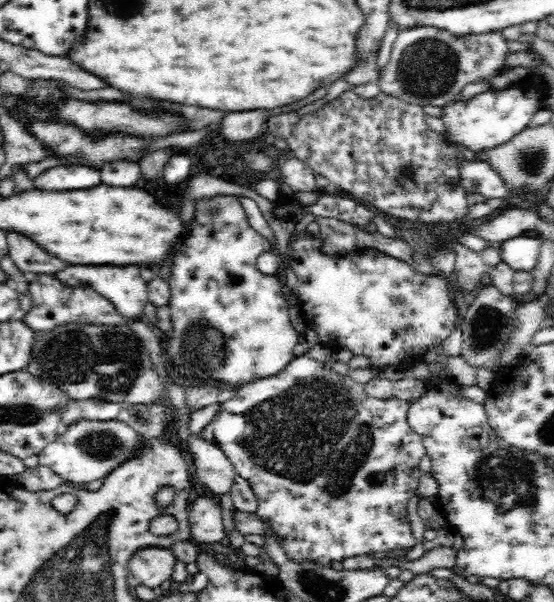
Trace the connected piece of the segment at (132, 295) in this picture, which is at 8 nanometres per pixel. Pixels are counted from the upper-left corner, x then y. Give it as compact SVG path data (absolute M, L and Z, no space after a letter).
M72 265L64 271L58 271L54 275L60 279L60 283L66 285L86 285L92 287L96 293L106 297L114 303L114 307L130 317L130 319L144 319L144 305L150 301L146 293L146 281L140 277L140 271L136 265Z

